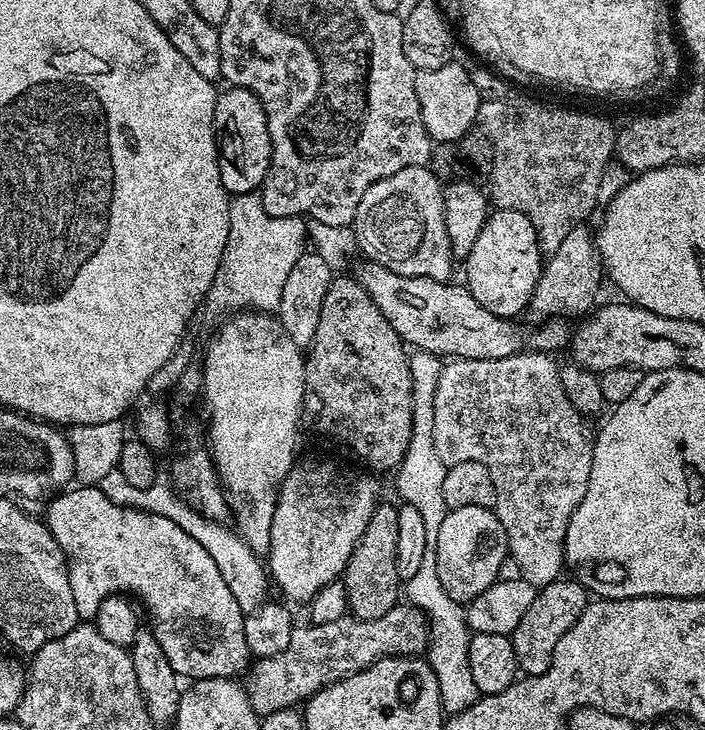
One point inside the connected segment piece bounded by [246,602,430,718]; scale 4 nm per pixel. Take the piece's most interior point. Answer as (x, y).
(320, 654)

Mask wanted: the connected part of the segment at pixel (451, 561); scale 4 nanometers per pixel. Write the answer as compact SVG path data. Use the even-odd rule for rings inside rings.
M462 506L446 511L438 531L438 577L442 588L446 590L446 594L450 594L450 598L454 598L457 606L467 605L468 601L478 598L482 590L501 579L502 569L509 556L506 530L502 530L502 522L493 509Z

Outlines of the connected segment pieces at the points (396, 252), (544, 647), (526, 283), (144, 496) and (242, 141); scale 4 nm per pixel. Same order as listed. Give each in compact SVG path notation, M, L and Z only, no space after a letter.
M410 166L406 170L398 170L390 178L382 178L362 194L362 202L358 202L358 214L354 221L356 247L365 252L367 259L373 264L386 266L386 270L394 270L394 274L417 276L418 278L434 278L447 281L452 272L454 257L450 238L446 238L446 218L444 217L444 190L442 181L431 167Z
M561 578L550 582L535 593L536 597L528 600L526 614L522 614L522 622L510 633L514 646L514 658L517 669L524 676L540 676L549 668L554 658L554 646L558 646L558 638L578 622L582 610L590 602L590 593L575 578Z
M496 208L489 215L488 221L482 226L482 234L478 234L474 242L474 250L470 250L467 260L462 264L465 276L463 279L470 294L474 294L474 298L478 298L478 302L482 302L482 306L486 306L490 314L498 314L505 318L519 317L519 312L521 315L527 309L530 298L534 294L534 286L540 277L541 267L542 253L530 218L526 218L526 214L518 214L518 210L505 208Z
M157 482L148 488L128 488L127 503L133 508L142 509L143 512L162 514L162 518L170 518L170 522L178 522L178 526L182 526L182 530L186 530L186 534L190 534L194 542L206 546L206 554L214 558L218 571L226 582L226 587L230 589L230 594L234 597L234 602L238 602L241 613L247 614L253 612L258 606L262 606L269 599L270 576L261 557L253 552L252 548L245 544L231 527L230 529L223 528L225 526L223 523L210 520L197 512L171 483L168 484Z
M225 87L217 95L212 129L216 131L216 153L222 186L232 196L256 192L270 170L272 143L266 126L266 110L262 102L245 88Z

